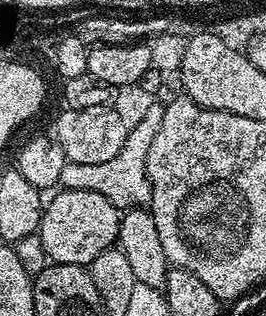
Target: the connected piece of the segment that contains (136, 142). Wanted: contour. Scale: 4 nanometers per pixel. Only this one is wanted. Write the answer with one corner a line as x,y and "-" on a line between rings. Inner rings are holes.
153,102
145,110
145,115
136,123
132,123
127,140
123,148
119,148
119,156
106,160
103,164
75,164
66,162
63,168
63,176
60,185
67,190
86,190
87,192
99,192
99,196
107,196
111,204
118,208
145,208
148,207
152,188
149,187
147,176
147,152
151,152
151,140
159,132
159,124
163,124
163,112
165,106
162,103

